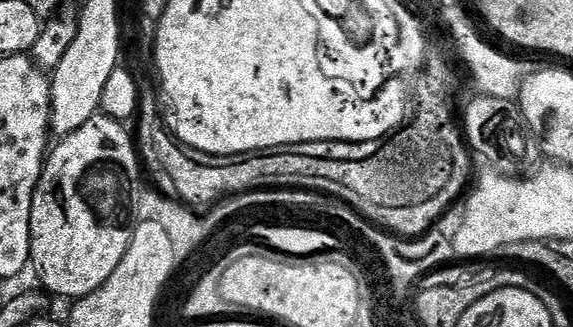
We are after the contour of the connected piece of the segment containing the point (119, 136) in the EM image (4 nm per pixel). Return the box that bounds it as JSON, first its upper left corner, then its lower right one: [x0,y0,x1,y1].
[31,115,145,299]

